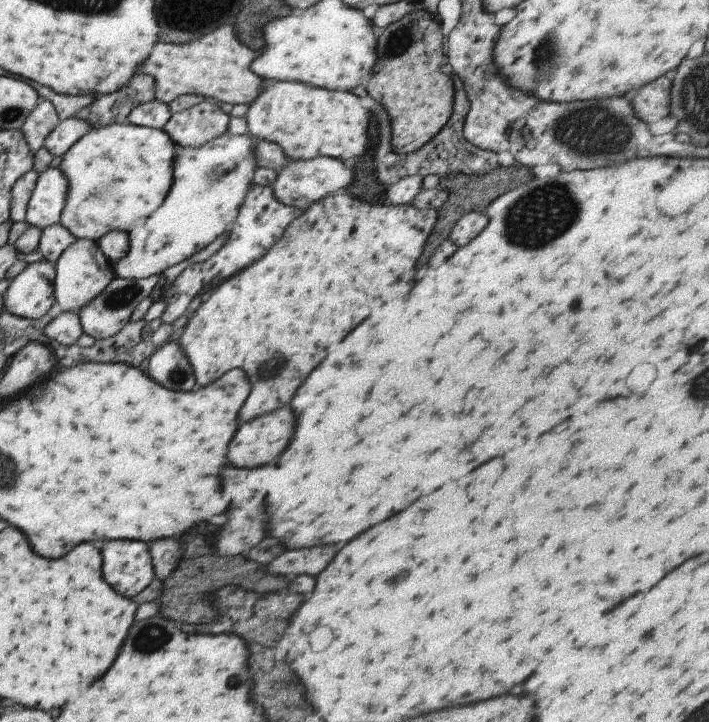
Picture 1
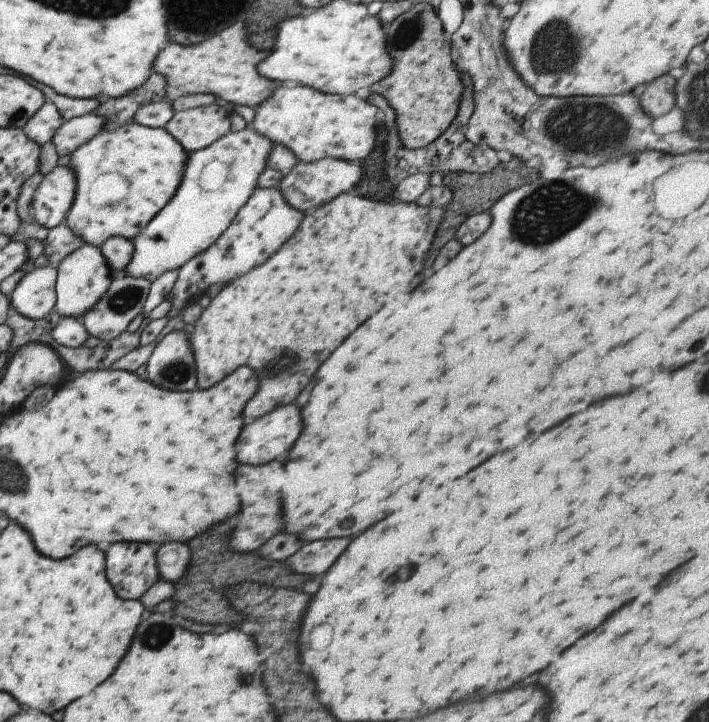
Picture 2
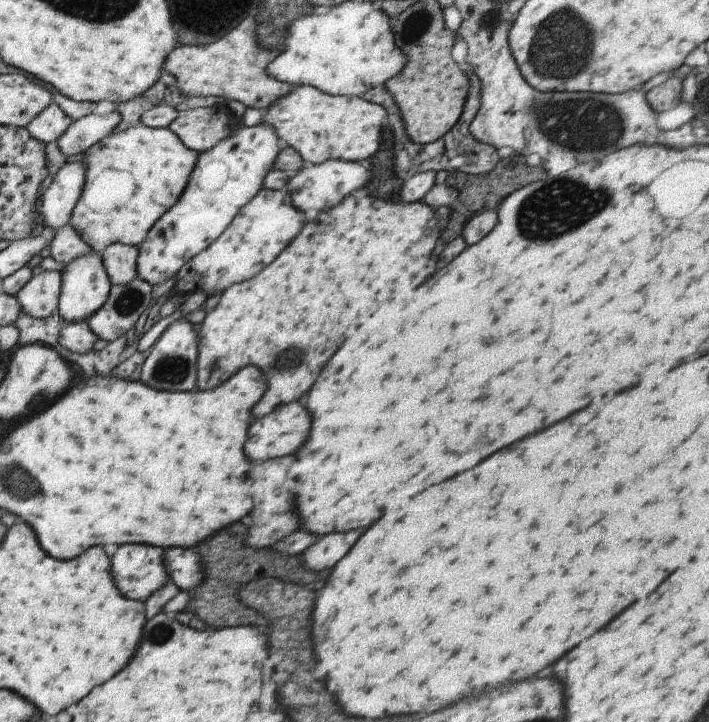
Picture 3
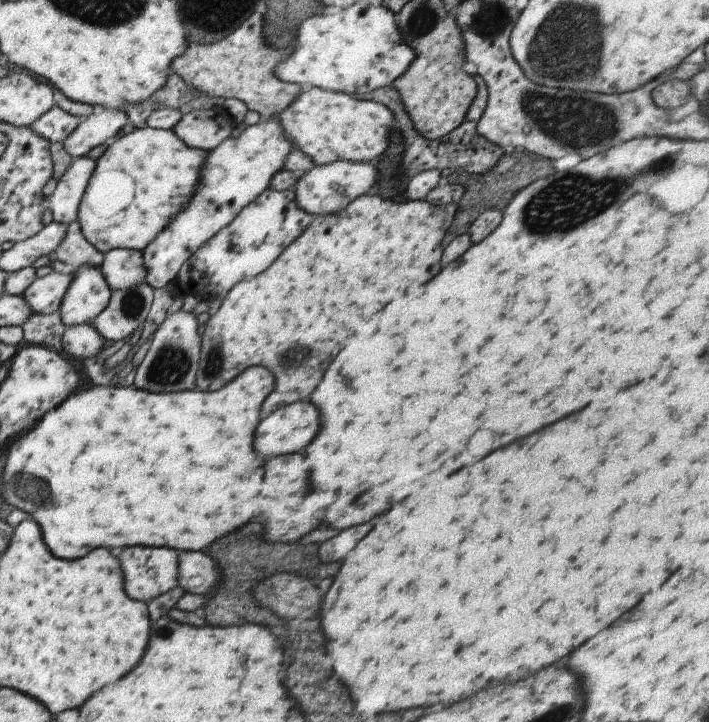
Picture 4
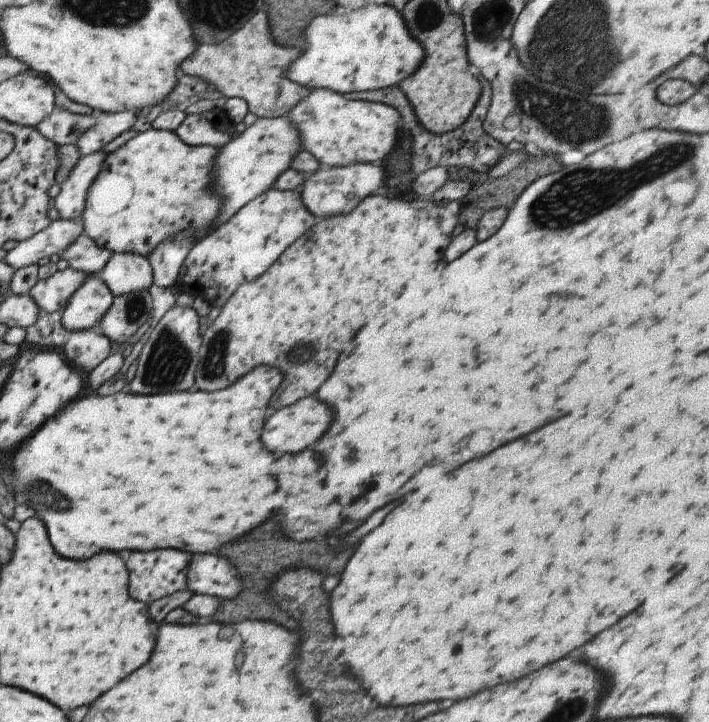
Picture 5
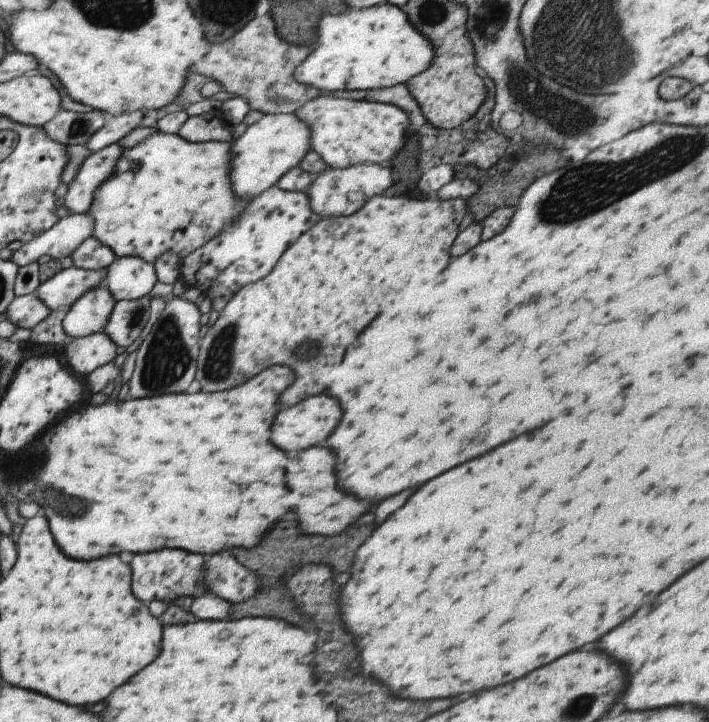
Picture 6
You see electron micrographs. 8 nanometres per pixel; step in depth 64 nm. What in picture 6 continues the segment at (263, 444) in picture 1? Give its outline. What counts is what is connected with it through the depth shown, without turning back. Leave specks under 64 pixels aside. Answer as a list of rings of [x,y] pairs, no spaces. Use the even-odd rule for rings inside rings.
[[[319,394],[319,396],[309,396],[307,400],[291,406],[291,408],[281,408],[273,426],[271,426],[271,442],[281,448],[283,452],[289,450],[301,450],[301,448],[309,448],[319,444],[325,436],[329,436],[333,432],[333,428],[337,426],[341,418],[341,408],[339,402],[329,396],[329,394]]]

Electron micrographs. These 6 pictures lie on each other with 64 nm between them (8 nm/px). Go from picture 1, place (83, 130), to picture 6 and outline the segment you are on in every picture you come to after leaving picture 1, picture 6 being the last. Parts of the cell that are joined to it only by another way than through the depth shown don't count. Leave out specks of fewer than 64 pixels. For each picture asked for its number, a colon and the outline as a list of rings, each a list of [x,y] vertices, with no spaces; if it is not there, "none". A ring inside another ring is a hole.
2: [[[85,114],[79,118],[71,118],[55,130],[51,144],[55,146],[55,152],[59,158],[69,156],[83,142],[91,140],[95,134],[105,130],[103,126],[105,126],[105,118],[97,114]]]
3: [[[109,112],[105,116],[89,114],[79,120],[71,120],[67,130],[55,140],[63,156],[75,156],[83,154],[91,144],[99,142],[103,136],[115,132],[121,128],[117,112]]]
4: [[[105,110],[101,114],[91,114],[89,118],[83,118],[83,124],[79,124],[67,140],[63,140],[65,152],[71,154],[71,158],[83,158],[91,148],[109,142],[117,132],[125,130],[129,118],[127,112],[119,110]]]
5: [[[123,110],[119,114],[99,112],[97,114],[97,124],[91,126],[89,130],[85,130],[75,140],[75,146],[79,148],[81,158],[99,152],[107,142],[111,142],[113,138],[117,138],[121,132],[133,130],[135,120],[137,120],[135,112],[123,112]]]
6: [[[137,110],[137,112],[131,112],[131,114],[105,116],[105,118],[107,118],[107,122],[103,124],[103,128],[97,130],[97,132],[89,138],[89,142],[85,144],[91,154],[95,154],[95,152],[99,152],[99,150],[103,150],[103,148],[107,148],[107,146],[111,146],[111,144],[117,144],[117,142],[119,142],[123,136],[127,136],[131,130],[139,128],[141,122],[143,122],[143,118],[145,118],[145,114]]]

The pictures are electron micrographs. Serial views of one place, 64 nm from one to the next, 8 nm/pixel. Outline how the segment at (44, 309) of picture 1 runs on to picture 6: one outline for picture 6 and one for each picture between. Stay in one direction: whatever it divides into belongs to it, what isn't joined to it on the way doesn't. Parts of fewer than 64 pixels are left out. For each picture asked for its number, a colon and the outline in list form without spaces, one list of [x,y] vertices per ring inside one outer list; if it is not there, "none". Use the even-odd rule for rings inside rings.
2: [[[47,264],[43,268],[33,268],[31,272],[25,272],[9,294],[11,310],[29,320],[41,320],[43,316],[51,314],[57,302],[55,280],[57,268],[51,268]]]
3: [[[41,272],[15,294],[21,314],[29,318],[47,318],[57,310],[61,272]]]
4: [[[51,272],[43,278],[37,278],[23,292],[25,302],[31,306],[33,314],[53,314],[61,308],[61,300],[67,294],[69,284],[73,282],[73,274]]]
5: [[[71,268],[63,272],[55,270],[55,274],[51,274],[47,280],[37,282],[29,290],[29,296],[35,300],[41,312],[51,314],[51,312],[63,310],[71,300],[71,296],[75,294],[75,290],[79,290],[87,278],[89,276],[85,272],[77,272]]]
6: [[[67,268],[59,270],[47,282],[39,284],[35,294],[43,304],[51,308],[51,312],[59,308],[71,308],[87,292],[101,288],[105,278],[107,278],[107,268],[101,270]]]

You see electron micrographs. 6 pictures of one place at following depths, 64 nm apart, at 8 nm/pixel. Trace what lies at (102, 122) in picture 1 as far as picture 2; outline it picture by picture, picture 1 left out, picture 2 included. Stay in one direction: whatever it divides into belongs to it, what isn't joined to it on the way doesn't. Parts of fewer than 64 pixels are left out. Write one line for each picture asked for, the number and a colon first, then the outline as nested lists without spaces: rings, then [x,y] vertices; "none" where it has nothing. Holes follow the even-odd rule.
2: [[[149,74],[141,86],[137,86],[135,90],[123,96],[103,100],[97,106],[97,110],[93,110],[91,114],[103,116],[105,118],[103,128],[113,130],[123,124],[133,124],[135,110],[147,104],[157,104],[157,102],[165,102],[165,78],[161,74]]]

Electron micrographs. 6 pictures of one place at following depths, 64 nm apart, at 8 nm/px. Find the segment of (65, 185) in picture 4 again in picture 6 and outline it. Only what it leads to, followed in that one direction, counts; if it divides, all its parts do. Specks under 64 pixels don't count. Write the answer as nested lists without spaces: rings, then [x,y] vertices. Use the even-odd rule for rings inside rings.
[[[111,144],[87,156],[59,204],[63,204],[71,214],[85,214],[95,200],[95,190],[115,174],[115,166],[123,152],[125,148]]]

